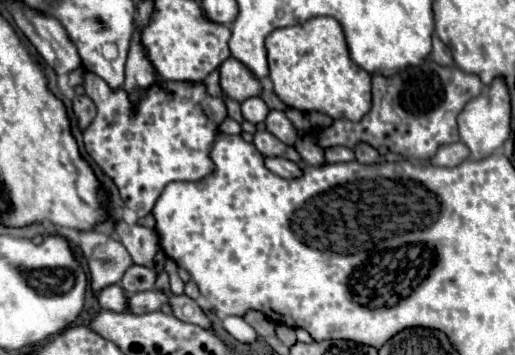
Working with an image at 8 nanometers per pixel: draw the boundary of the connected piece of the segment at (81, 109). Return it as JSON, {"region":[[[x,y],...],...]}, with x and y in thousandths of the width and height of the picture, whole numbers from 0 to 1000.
{"region":[[[167,265],[144,270],[144,321],[151,327],[151,349],[163,366],[186,327],[186,299],[183,299],[179,276],[167,270]]]}

